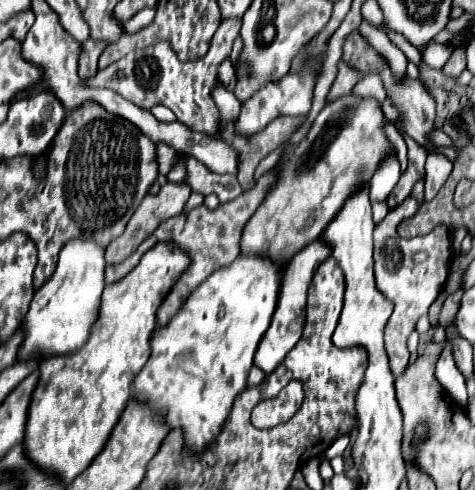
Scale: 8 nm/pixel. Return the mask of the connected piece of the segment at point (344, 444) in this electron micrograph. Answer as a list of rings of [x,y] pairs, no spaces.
[[[348,435],[340,436],[327,450],[328,456],[341,455],[349,446],[350,438]]]

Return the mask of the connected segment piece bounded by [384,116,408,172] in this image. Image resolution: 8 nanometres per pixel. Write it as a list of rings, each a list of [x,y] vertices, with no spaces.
[[[384,116],[384,132],[387,139],[394,145],[398,159],[401,165],[401,172],[404,172],[408,165],[407,158],[407,146],[406,143],[401,136],[400,132],[398,132],[398,128]]]

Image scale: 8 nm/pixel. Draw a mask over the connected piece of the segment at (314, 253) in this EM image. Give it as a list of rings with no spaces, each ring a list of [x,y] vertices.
[[[316,240],[308,244],[306,248],[302,248],[296,256],[292,256],[292,260],[288,262],[288,268],[284,268],[284,280],[280,284],[280,304],[276,306],[276,316],[272,316],[272,324],[268,332],[264,334],[264,340],[260,340],[260,348],[256,350],[256,356],[254,356],[254,364],[262,368],[266,374],[270,374],[284,360],[290,348],[300,340],[302,328],[306,322],[304,320],[306,294],[308,294],[308,288],[310,288],[310,282],[318,264],[326,260],[328,256],[330,256],[330,248],[322,240]]]

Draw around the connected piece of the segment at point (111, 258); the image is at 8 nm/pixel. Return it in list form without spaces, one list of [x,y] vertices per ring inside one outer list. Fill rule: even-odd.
[[[166,184],[166,186],[160,188],[158,194],[148,194],[142,200],[142,204],[138,206],[138,210],[134,212],[134,216],[130,218],[124,234],[118,236],[116,240],[112,240],[112,244],[108,244],[108,248],[106,248],[106,264],[118,264],[118,262],[122,262],[126,256],[130,256],[158,228],[160,222],[164,222],[164,220],[180,214],[182,208],[184,208],[184,204],[186,204],[186,200],[190,198],[190,192],[192,192],[192,188],[188,184]]]

